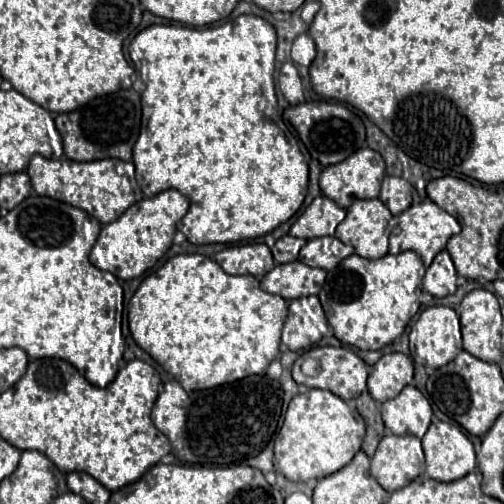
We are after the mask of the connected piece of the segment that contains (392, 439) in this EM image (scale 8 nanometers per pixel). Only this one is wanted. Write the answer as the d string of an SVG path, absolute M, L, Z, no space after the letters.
M386 434L372 458L372 476L386 492L404 488L425 468L422 444L416 436Z

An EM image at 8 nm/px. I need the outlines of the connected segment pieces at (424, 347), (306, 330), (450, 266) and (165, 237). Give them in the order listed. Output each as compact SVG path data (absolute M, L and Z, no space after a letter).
M448 306L426 308L416 320L414 330L414 358L426 362L430 368L446 366L462 350L460 320Z
M318 296L296 298L290 302L288 318L282 330L282 342L292 350L312 348L328 332L328 320Z
M443 250L426 268L426 274L422 278L422 290L432 294L434 298L444 298L456 292L457 278L458 275L450 255Z
M164 190L152 198L144 198L130 206L116 222L110 222L102 228L92 252L90 262L106 272L112 272L120 280L130 280L142 276L150 270L172 246L176 234L176 224L188 212L188 198L178 190Z

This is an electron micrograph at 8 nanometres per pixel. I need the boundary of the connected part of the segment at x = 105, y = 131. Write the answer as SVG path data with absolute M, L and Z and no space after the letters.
M132 88L118 90L110 96L96 98L74 112L58 114L56 130L60 130L64 142L64 154L70 160L76 162L100 160L100 158L130 160L140 130L140 94Z

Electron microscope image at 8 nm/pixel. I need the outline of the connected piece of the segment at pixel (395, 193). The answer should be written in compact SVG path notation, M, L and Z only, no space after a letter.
M386 176L382 182L382 192L380 192L380 200L388 206L388 210L392 214L400 214L404 212L410 202L412 202L412 192L410 192L410 184L404 178L398 176Z

